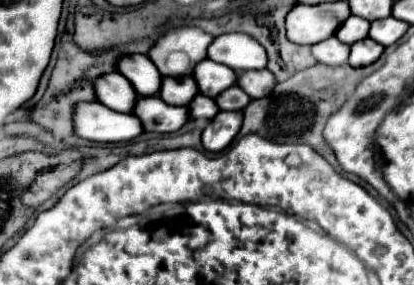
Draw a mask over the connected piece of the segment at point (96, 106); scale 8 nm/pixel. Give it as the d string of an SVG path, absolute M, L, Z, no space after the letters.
M80 102L74 110L74 132L92 142L130 142L144 134L136 116L114 112L100 102Z

